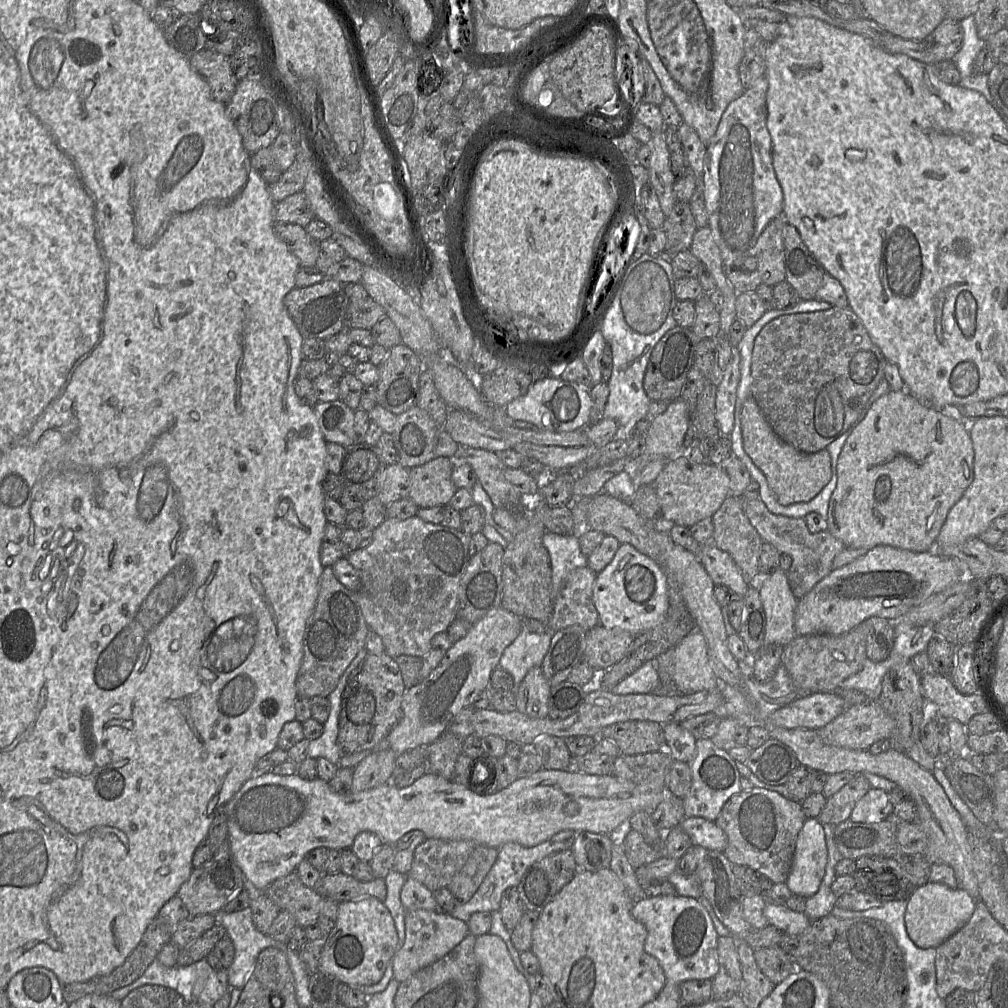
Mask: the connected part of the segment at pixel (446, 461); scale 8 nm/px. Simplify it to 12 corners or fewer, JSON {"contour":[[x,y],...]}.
{"contour":[[434,457],[409,469],[419,508],[448,505],[457,491],[454,459]]}

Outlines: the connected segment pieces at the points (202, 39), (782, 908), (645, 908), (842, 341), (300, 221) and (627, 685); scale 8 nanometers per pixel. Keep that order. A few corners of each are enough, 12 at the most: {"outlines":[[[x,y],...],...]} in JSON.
{"outlines":[[[200,13],[182,14],[164,28],[167,43],[184,57],[205,49]],[[770,900],[763,914],[768,925],[788,935],[801,934],[811,923],[795,912]],[[646,895],[631,914],[668,982],[712,980],[719,936],[698,899]],[[849,306],[755,337],[751,394],[781,440],[826,449],[887,362]],[[303,191],[275,203],[275,222],[303,227],[315,218]],[[654,661],[644,663],[611,691],[617,695],[661,690]]]}

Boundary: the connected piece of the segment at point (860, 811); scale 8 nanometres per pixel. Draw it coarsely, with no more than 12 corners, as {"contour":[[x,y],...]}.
{"contour":[[876,788],[856,803],[849,820],[875,823],[893,810],[889,794]]}

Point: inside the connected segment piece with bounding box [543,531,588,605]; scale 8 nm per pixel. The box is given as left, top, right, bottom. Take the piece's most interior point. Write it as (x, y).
(565, 554)

